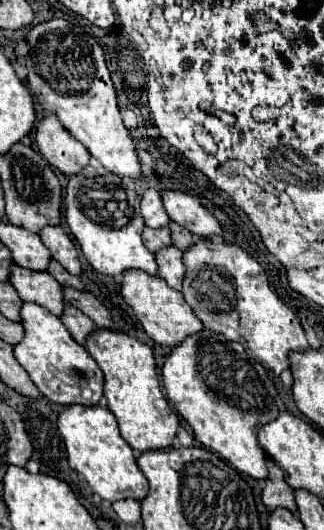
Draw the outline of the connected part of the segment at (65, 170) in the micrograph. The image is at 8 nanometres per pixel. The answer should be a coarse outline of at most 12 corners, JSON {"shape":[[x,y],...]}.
{"shape":[[49,113],[35,133],[41,155],[63,175],[89,165],[89,151]]}

